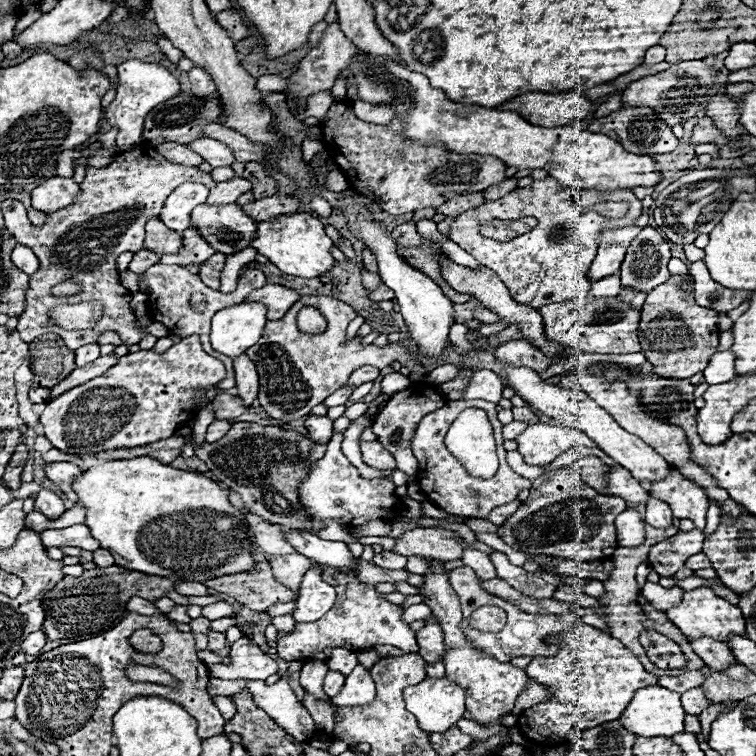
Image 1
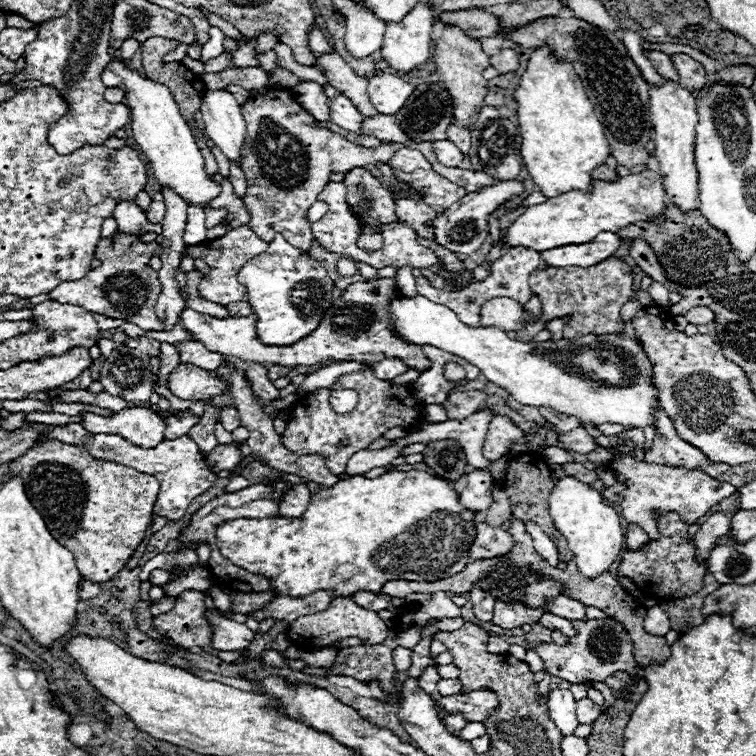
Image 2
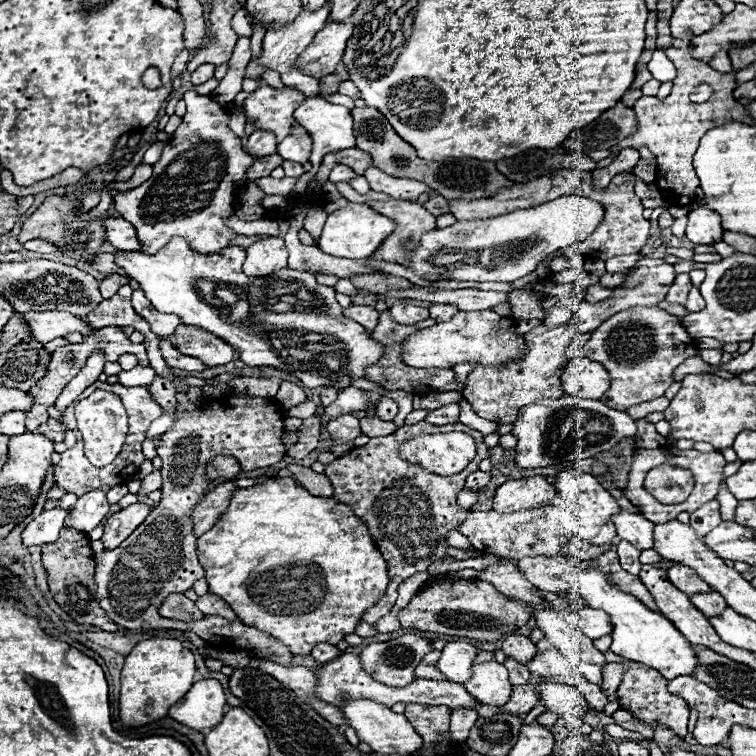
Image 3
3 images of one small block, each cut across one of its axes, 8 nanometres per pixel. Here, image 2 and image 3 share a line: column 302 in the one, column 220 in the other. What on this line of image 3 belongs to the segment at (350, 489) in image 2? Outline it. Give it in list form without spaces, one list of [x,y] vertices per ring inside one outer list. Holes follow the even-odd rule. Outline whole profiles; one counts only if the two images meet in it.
[[[270,478],[262,486],[236,488],[234,494],[232,494],[232,500],[228,504],[228,508],[218,516],[218,520],[214,522],[214,526],[196,540],[196,544],[198,544],[198,560],[200,560],[202,568],[206,570],[206,580],[210,584],[210,592],[218,594],[220,598],[224,598],[234,608],[236,616],[246,626],[254,626],[254,628],[258,628],[258,630],[274,636],[282,644],[290,646],[294,656],[296,654],[310,654],[312,646],[316,646],[320,642],[338,644],[344,636],[352,634],[356,630],[356,626],[362,622],[362,614],[366,612],[366,608],[372,606],[372,604],[376,604],[376,600],[384,594],[384,590],[388,586],[386,562],[384,562],[382,554],[376,550],[374,540],[370,538],[366,524],[360,522],[358,516],[354,516],[352,508],[348,504],[338,502],[334,496],[330,496],[330,498],[312,496],[304,486],[296,484],[296,480],[292,480],[292,478]]]

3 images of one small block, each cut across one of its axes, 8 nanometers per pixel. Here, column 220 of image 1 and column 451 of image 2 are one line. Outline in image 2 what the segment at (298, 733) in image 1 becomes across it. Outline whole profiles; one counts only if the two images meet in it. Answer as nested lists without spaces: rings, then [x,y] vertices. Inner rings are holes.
[[[440,680],[438,682],[438,690],[440,690],[440,694],[442,696],[452,696],[452,694],[458,694],[460,692],[460,688],[462,688],[462,684],[460,684],[460,680]]]

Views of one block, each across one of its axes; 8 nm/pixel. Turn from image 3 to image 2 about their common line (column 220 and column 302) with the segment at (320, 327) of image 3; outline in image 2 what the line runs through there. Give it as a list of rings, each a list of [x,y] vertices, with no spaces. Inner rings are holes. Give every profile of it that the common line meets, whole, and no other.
[[[280,234],[274,236],[266,252],[240,268],[238,282],[246,286],[248,304],[252,306],[252,314],[256,314],[256,332],[266,346],[292,346],[314,332],[332,302],[334,290],[324,266],[312,260],[304,250],[288,244]],[[310,282],[316,282],[316,286],[308,286]]]

